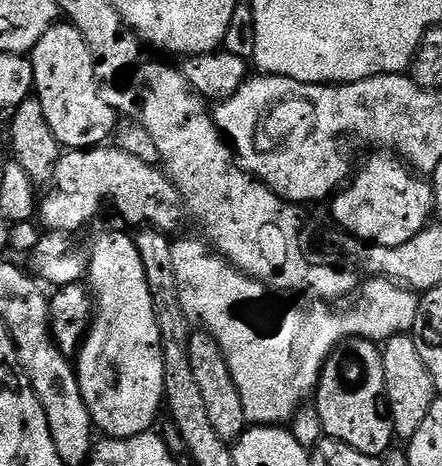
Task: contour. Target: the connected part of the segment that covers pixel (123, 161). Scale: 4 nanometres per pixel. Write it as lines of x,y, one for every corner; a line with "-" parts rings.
99,146
96,148
88,148
85,150
66,150
59,155
58,160
54,163
54,174
52,177
52,185
54,184
54,189
47,194
46,197
41,197
40,200
40,212
42,208
42,220
46,223
45,227
52,232
69,232
71,234
78,234
78,231
85,226
89,220
94,220
102,212
102,207
111,200
114,203
114,208
127,220
130,224
138,224
137,226
146,226
152,228
158,228
161,232
167,234
174,234
179,231
178,227
182,224
182,212
184,216
184,203
182,200
182,195
178,192
178,187
170,180
169,176
166,175
165,171
161,167
149,164
148,162
140,162
140,158
132,158
132,154
124,154
124,150
115,148
113,146

